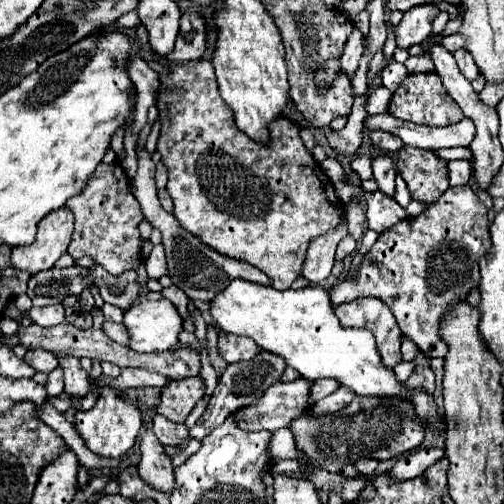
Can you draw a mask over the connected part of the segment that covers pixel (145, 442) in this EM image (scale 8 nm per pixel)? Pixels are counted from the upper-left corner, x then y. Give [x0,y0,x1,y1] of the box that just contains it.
[138,431,174,491]

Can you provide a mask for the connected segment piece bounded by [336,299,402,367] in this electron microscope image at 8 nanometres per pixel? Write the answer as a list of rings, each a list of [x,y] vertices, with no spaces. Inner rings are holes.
[[[360,299],[336,307],[336,315],[344,327],[364,327],[376,335],[378,351],[388,367],[394,367],[402,361],[400,341],[402,333],[396,325],[392,311],[378,299]]]

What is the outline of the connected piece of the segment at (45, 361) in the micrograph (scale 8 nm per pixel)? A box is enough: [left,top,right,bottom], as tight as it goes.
[24,349,58,373]

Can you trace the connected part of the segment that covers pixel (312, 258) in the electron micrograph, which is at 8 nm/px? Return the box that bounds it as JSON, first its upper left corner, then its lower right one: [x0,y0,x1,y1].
[302,213,348,285]

